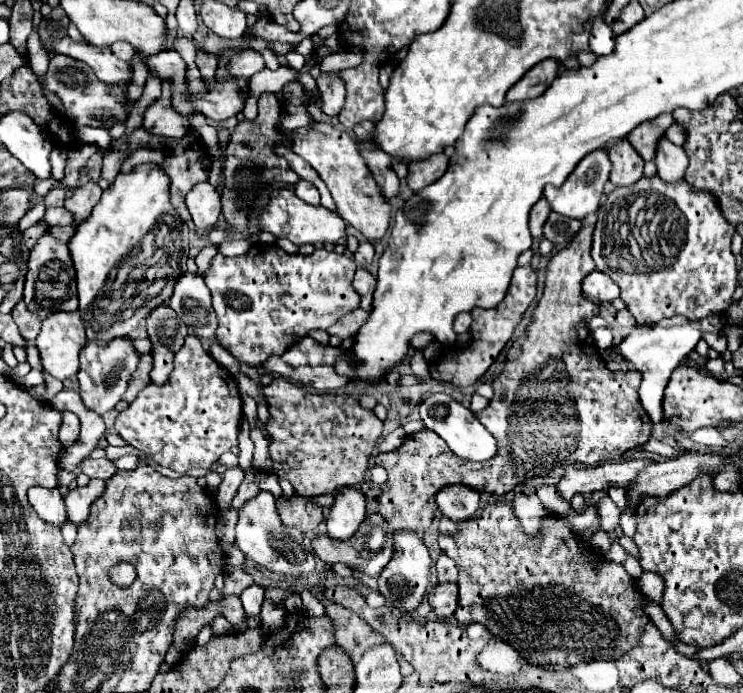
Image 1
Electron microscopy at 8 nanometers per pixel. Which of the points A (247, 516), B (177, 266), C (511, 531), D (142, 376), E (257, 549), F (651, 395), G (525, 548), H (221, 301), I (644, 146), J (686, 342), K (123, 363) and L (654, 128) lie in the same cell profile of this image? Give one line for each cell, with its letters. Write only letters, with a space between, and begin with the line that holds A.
A E
B
C G
D
F J
H
I L
K

